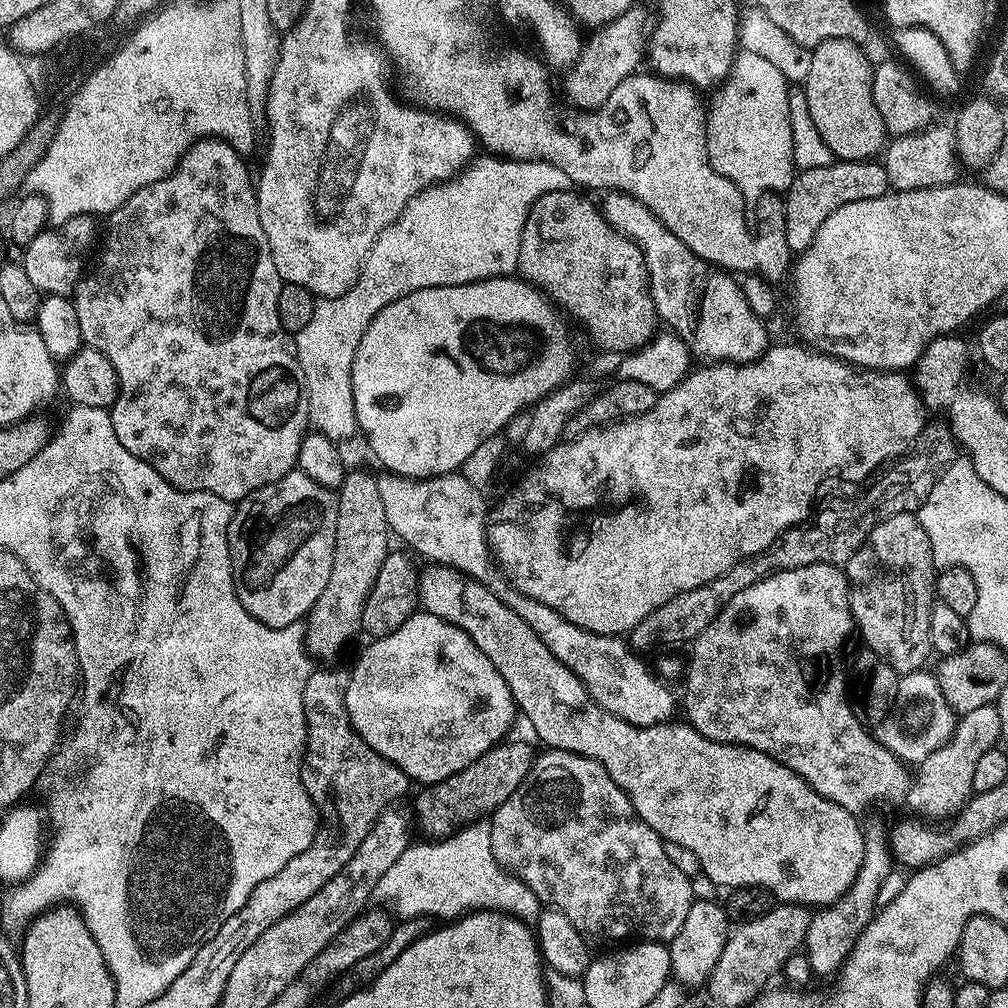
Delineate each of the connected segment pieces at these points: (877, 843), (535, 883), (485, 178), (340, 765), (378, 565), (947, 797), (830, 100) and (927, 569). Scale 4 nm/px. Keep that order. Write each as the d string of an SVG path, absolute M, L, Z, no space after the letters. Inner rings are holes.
M876 824L864 834L864 853L856 877L849 888L833 904L817 907L812 912L812 921L806 930L803 947L806 949L813 973L835 973L844 965L844 960L856 945L856 939L866 930L878 911L878 890L886 876L894 870L894 857L890 847L890 836L882 825Z
M544 750L541 753L541 756L539 753L533 759L530 774L526 774L526 778L522 778L518 790L514 790L514 794L510 794L510 798L506 798L506 802L502 802L502 806L498 806L498 810L490 817L492 825L490 842L496 861L509 876L515 876L517 880L526 882L526 886L530 886L530 890L534 890L534 894L545 909L553 908L566 914L566 918L570 918L570 922L574 922L574 930L581 932L589 941L620 940L616 942L628 942L635 938L640 942L671 942L678 934L678 930L682 930L682 922L686 922L686 914L690 914L693 896L691 879L688 879L686 874L682 874L681 870L678 870L668 859L664 849L665 841L660 839L660 835L653 828L646 826L646 822L642 822L642 818L628 800L628 795L616 785L614 778L610 778L610 774L606 774L606 770L597 760L591 760L573 752Z
M491 154L473 159L463 170L451 178L436 183L416 193L401 209L400 215L378 234L356 284L341 296L329 296L316 300L310 322L295 333L296 357L304 375L304 393L308 399L308 423L326 438L345 442L357 435L354 394L352 393L352 362L358 350L358 342L370 322L390 302L420 288L437 288L443 284L473 284L495 276L510 276L517 271L518 246L522 229L534 202L542 194L567 192L570 181L558 166L550 166L545 160L506 160Z
M320 666L313 670L306 682L306 690L302 690L308 737L304 743L300 777L313 804L318 806L318 820L323 825L314 842L298 854L300 880L292 880L292 884L300 884L302 902L306 902L306 898L314 898L314 894L318 894L318 890L322 890L322 886L326 886L326 882L330 882L330 878L334 878L334 874L354 858L354 850L362 846L362 838L370 834L380 813L391 805L388 804L391 800L406 795L410 787L408 775L398 765L382 758L382 754L370 750L354 730L344 701L349 673L332 667L336 666ZM316 848L324 848L324 852L320 852L320 860L324 860L324 864L332 860L336 868L324 868L320 860L304 868L304 860L312 860L312 852L316 852ZM304 880L308 880L308 884L304 884Z
M349 471L338 490L336 501L338 530L330 582L326 582L326 590L318 594L318 602L314 602L306 617L306 647L320 662L335 661L332 659L355 638L356 632L361 631L360 619L366 598L390 551L386 510L382 507L382 498L378 494L378 484L373 473Z
M995 704L978 706L978 710L970 710L970 714L960 716L952 737L915 769L907 807L912 807L917 817L929 816L932 822L944 822L959 816L974 795L972 783L978 761L982 759L982 754L986 754L986 750L997 747L999 740L1000 715Z
M823 40L811 49L810 74L802 81L810 118L822 134L822 142L830 146L833 157L841 160L867 160L885 147L886 133L882 116L874 106L872 93L873 61L864 57L859 43L854 40Z
M915 512L885 516L876 521L874 530L846 565L848 590L852 593L852 618L858 629L863 647L874 650L897 674L918 672L932 652L930 614L934 603L934 565L930 538L922 530L922 522Z

